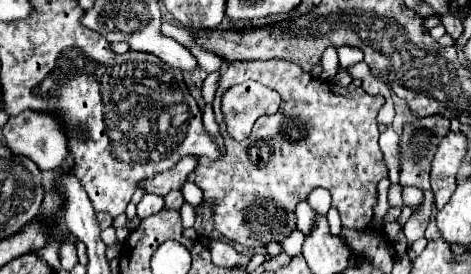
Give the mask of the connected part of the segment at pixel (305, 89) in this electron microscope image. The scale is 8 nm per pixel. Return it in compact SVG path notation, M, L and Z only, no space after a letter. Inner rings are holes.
M272 59L228 64L212 102L226 154L218 162L200 158L198 168L188 176L190 182L202 188L204 198L216 200L212 210L216 230L250 248L260 248L268 240L280 242L296 226L296 204L306 200L318 186L330 190L332 206L340 212L342 226L364 228L372 220L372 208L378 202L376 186L388 176L378 146L380 132L376 122L384 102L384 96L372 96L354 84L342 88L334 82L314 80L294 62ZM279 72L282 72L282 84L279 84ZM248 78L277 92L282 89L278 92L282 102L276 114L260 116L250 136L236 142L224 130L220 98L226 88L242 84Z

